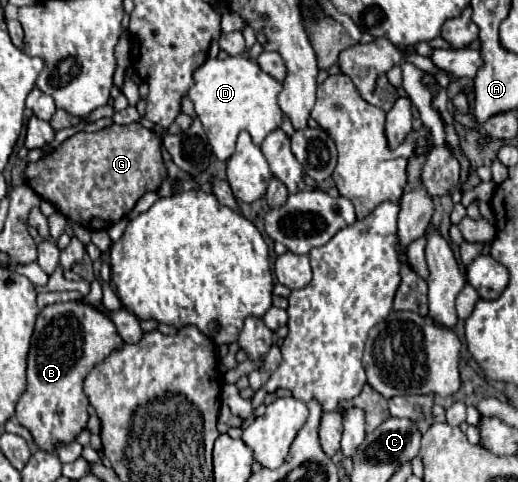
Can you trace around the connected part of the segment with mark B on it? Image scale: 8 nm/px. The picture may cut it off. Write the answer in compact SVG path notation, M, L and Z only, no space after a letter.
M82 301L54 303L40 311L36 327L34 327L32 343L30 343L30 355L28 355L28 369L26 369L28 387L26 387L26 393L18 401L16 419L22 427L26 427L32 433L34 443L42 451L54 453L58 445L72 443L76 439L76 435L82 429L86 429L90 401L84 393L84 379L98 363L102 363L110 353L114 353L122 347L124 347L124 341L118 335L114 323L104 313L100 313L96 307L92 307L88 303L82 303Z

